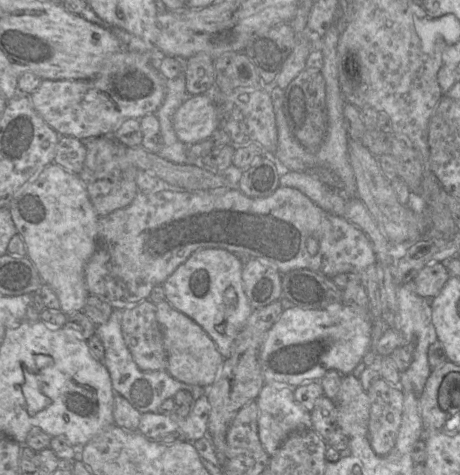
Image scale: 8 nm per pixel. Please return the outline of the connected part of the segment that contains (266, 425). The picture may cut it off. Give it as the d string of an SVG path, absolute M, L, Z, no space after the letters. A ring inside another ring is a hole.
M265 383L256 399L259 410L258 435L270 456L291 433L313 428L311 412L296 401L294 388Z

